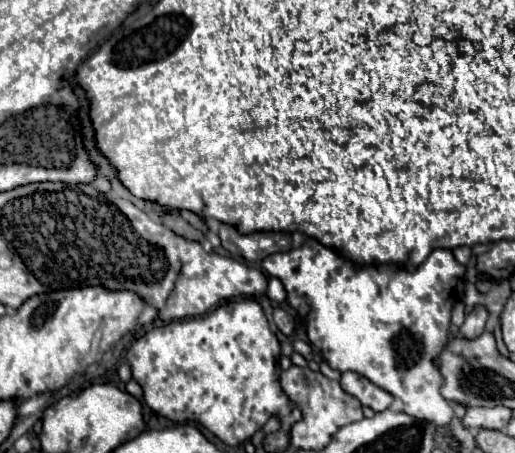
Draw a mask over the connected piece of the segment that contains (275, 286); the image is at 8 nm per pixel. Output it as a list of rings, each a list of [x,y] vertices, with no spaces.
[[[270,278],[266,294],[268,294],[270,300],[276,300],[278,304],[282,304],[286,300],[286,290],[284,290],[284,286],[282,286],[282,282],[278,278]]]

